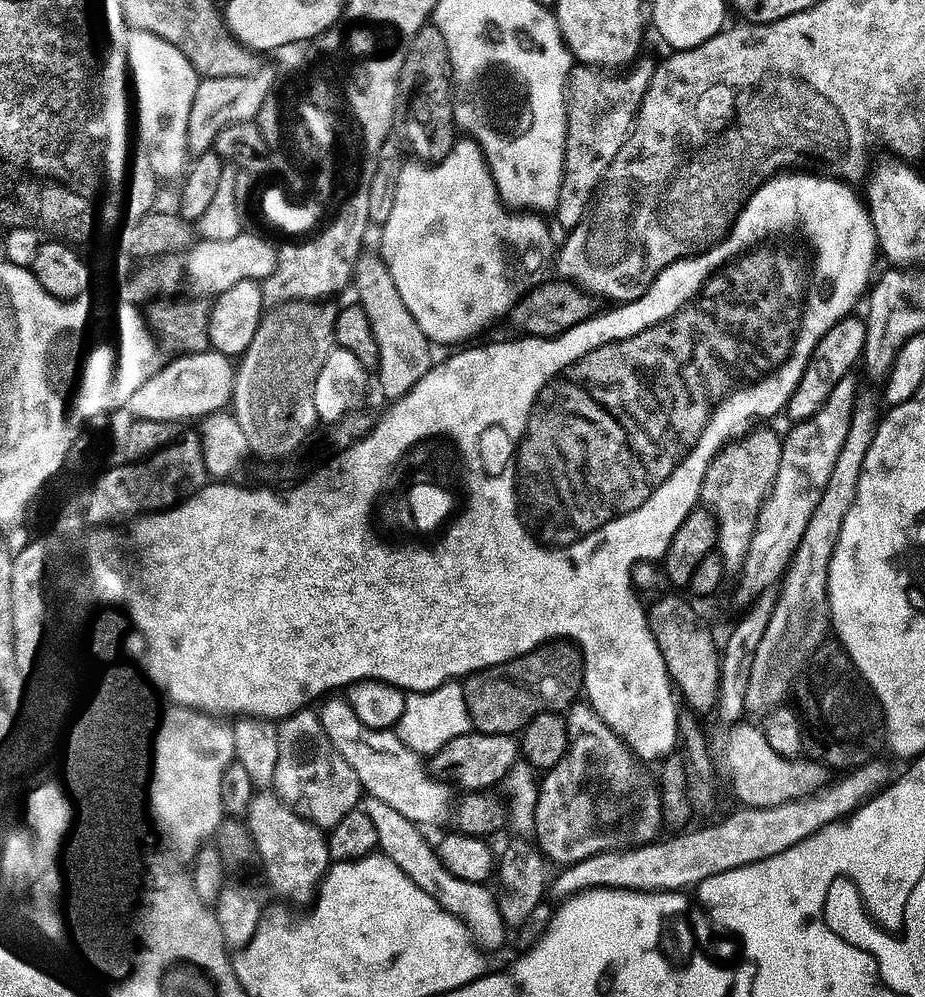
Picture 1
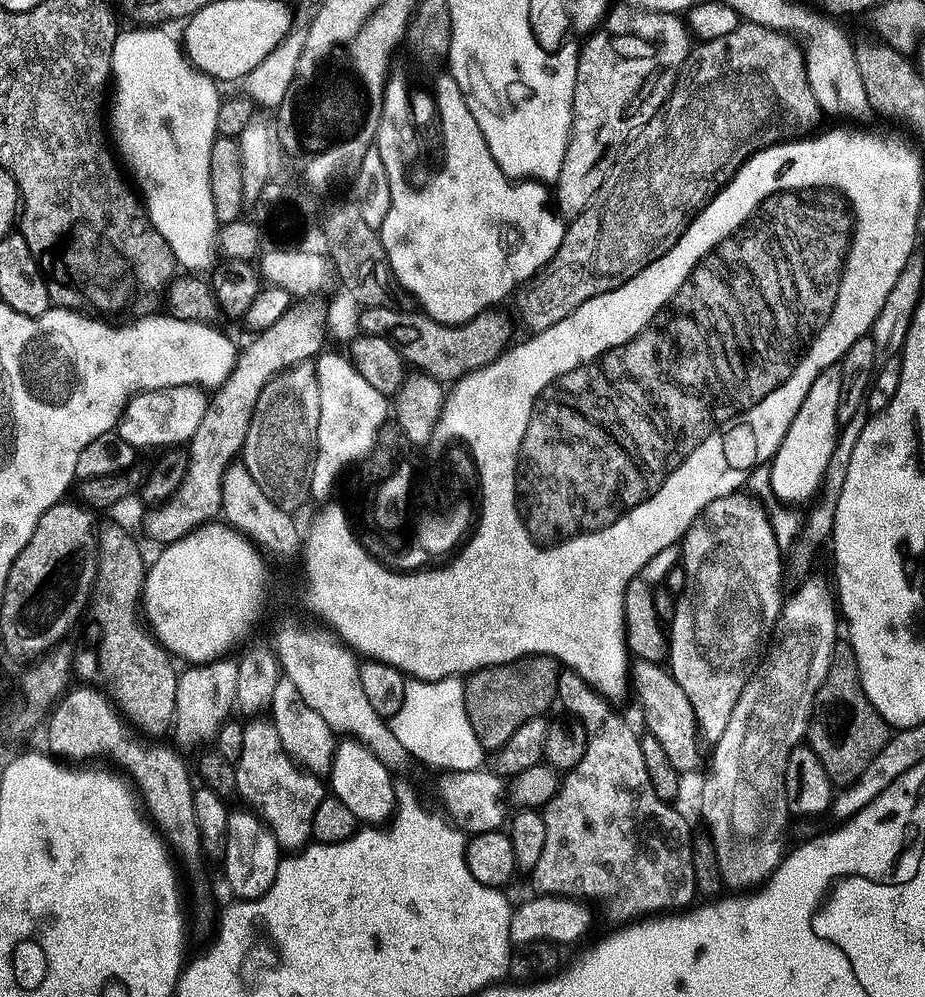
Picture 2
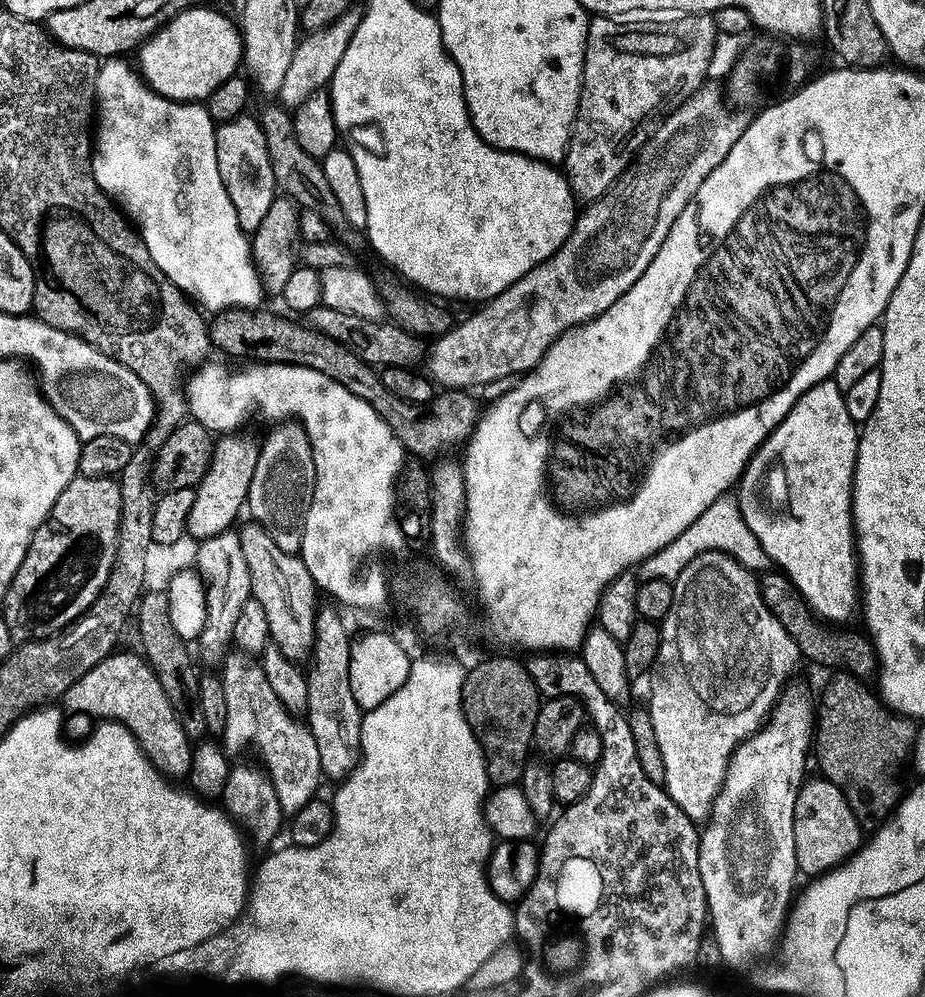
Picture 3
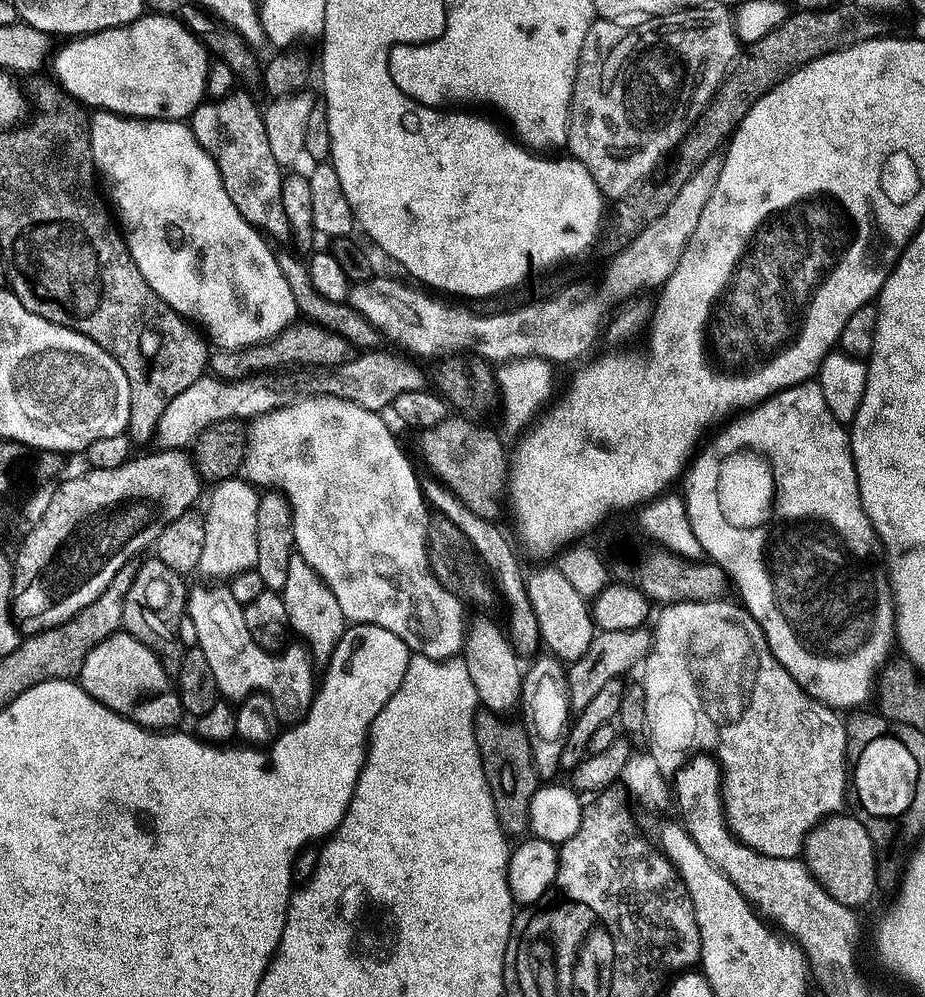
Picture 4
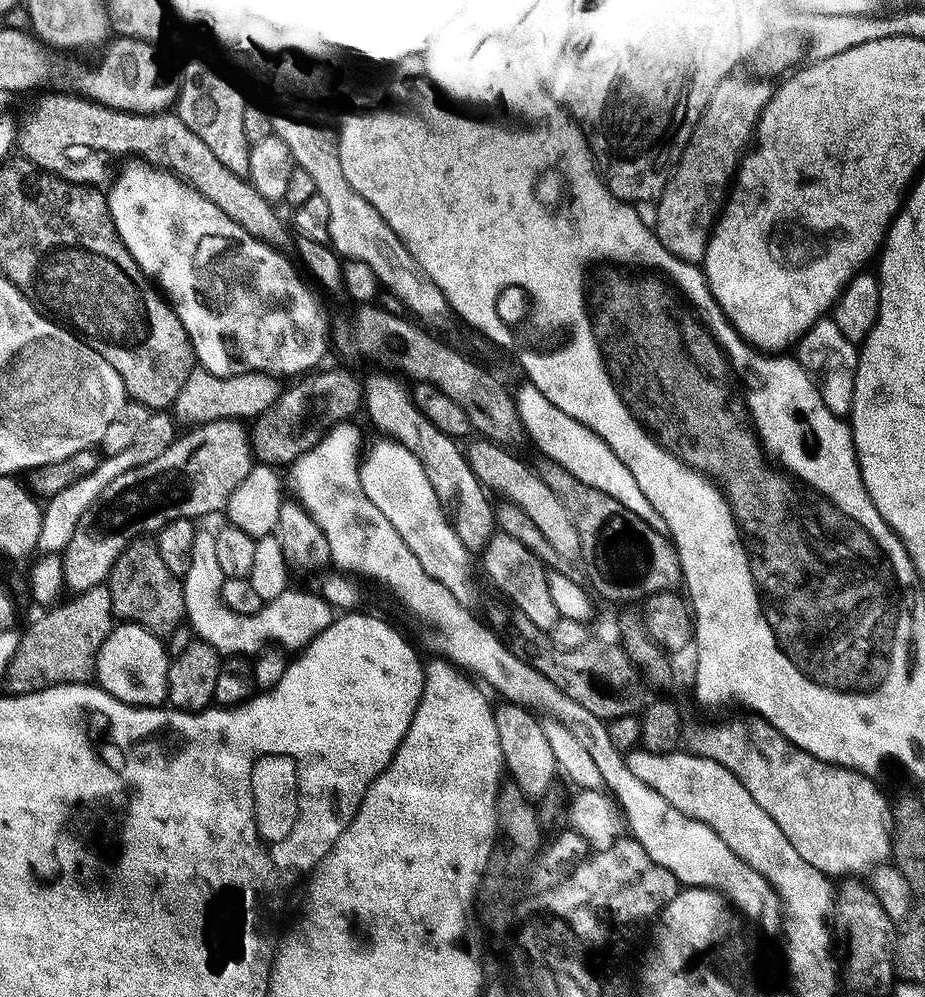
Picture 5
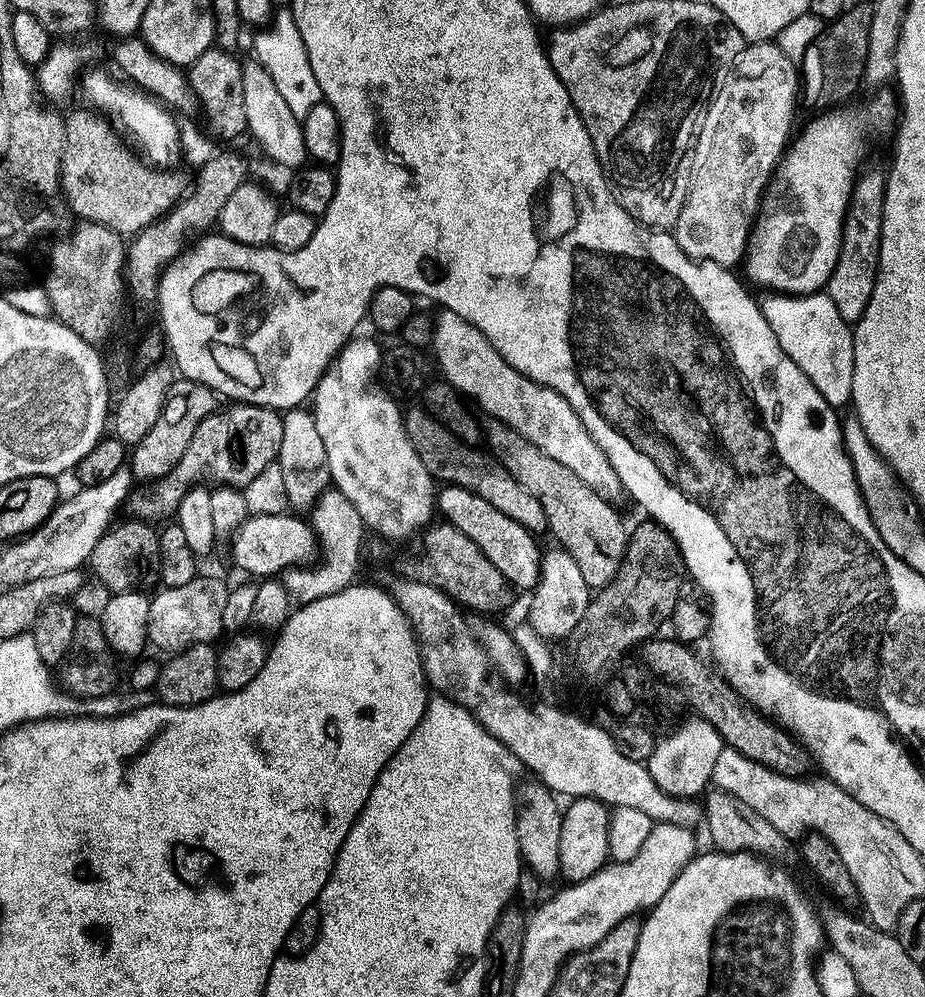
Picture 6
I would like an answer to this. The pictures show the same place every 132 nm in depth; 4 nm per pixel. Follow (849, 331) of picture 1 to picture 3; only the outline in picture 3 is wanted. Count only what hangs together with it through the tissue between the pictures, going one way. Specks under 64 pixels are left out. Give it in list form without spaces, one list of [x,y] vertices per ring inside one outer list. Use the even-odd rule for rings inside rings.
[[[835,379],[823,380],[814,386],[796,403],[794,410],[783,420],[765,444],[760,447],[759,459],[764,459],[764,504],[744,504],[743,513],[752,532],[760,540],[760,544],[771,563],[792,581],[801,599],[821,621],[832,626],[848,626],[852,619],[857,619],[858,609],[862,604],[862,585],[860,582],[860,558],[856,550],[856,528],[852,524],[852,487],[856,477],[856,463],[860,449],[861,429],[850,418],[850,410],[846,410],[846,394],[836,385]]]

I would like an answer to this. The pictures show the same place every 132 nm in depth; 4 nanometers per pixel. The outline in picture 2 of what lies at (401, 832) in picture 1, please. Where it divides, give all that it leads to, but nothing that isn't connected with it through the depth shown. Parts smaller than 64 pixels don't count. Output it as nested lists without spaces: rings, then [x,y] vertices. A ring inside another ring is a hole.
[[[346,738],[337,743],[328,784],[333,797],[339,799],[359,823],[382,826],[392,818],[398,803],[398,790],[390,772],[389,765],[378,759],[363,743]]]

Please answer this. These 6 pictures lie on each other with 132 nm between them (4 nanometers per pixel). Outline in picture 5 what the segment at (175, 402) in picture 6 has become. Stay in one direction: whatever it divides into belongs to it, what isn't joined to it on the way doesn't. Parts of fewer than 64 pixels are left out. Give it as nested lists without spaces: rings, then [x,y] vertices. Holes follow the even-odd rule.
[[[195,367],[182,386],[174,405],[174,416],[181,425],[199,426],[213,424],[219,420],[255,422],[279,401],[282,393],[281,381],[275,376],[264,376],[260,372],[248,372],[245,376],[215,376],[202,367]]]

